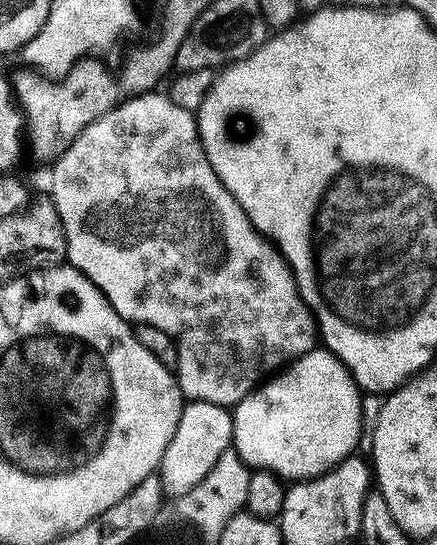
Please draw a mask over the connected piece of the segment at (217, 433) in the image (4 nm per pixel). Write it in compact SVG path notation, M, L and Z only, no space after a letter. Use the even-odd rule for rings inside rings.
M200 400L184 403L177 430L173 430L173 438L169 438L169 446L165 446L165 454L157 469L164 497L178 498L189 494L189 490L193 490L193 486L213 470L217 458L232 447L232 430L233 416L224 405Z

